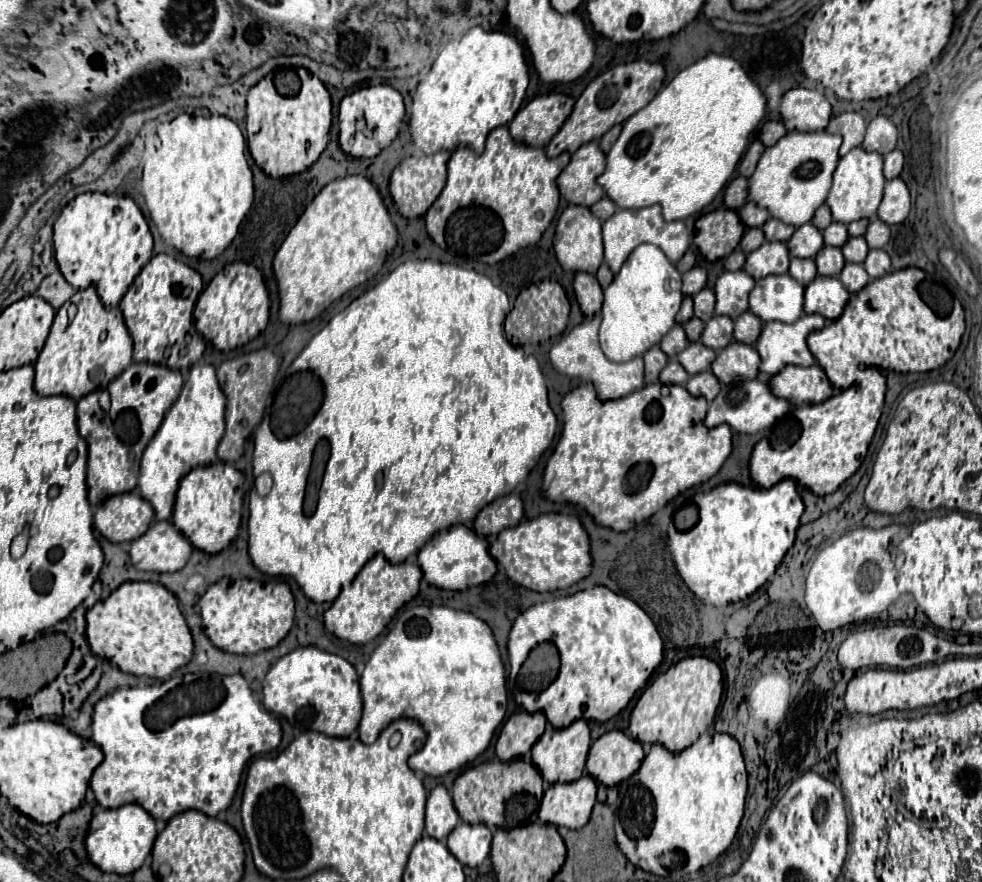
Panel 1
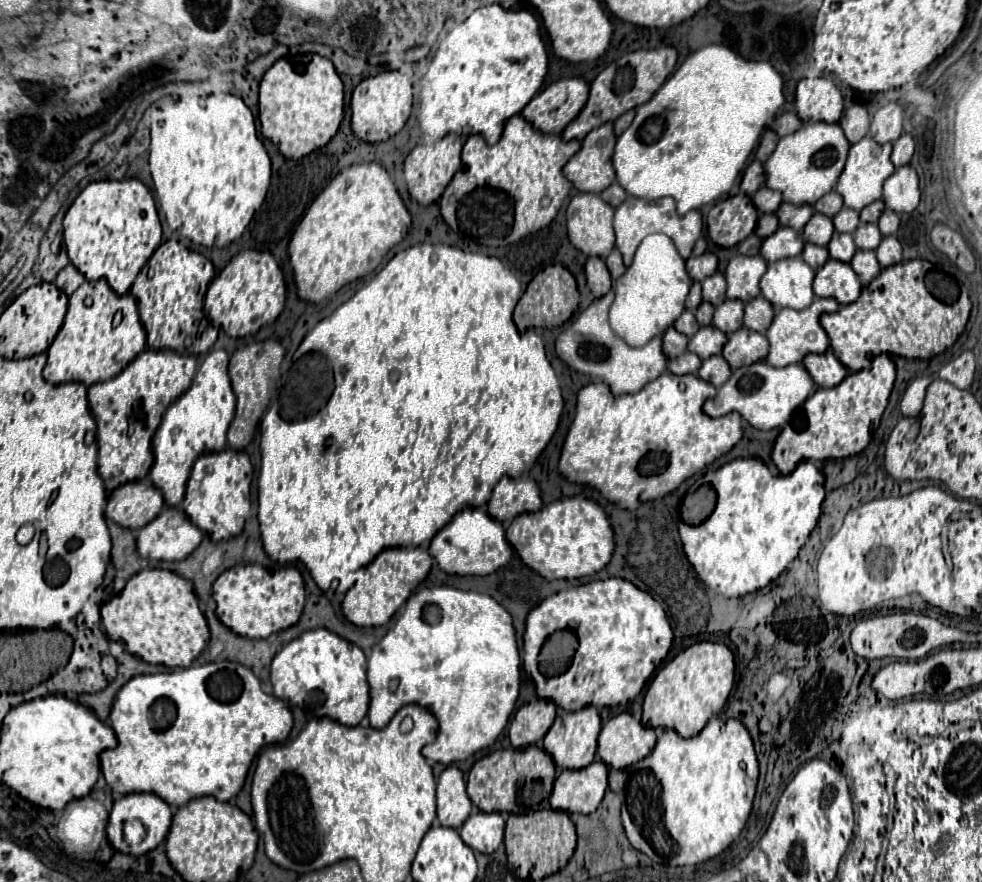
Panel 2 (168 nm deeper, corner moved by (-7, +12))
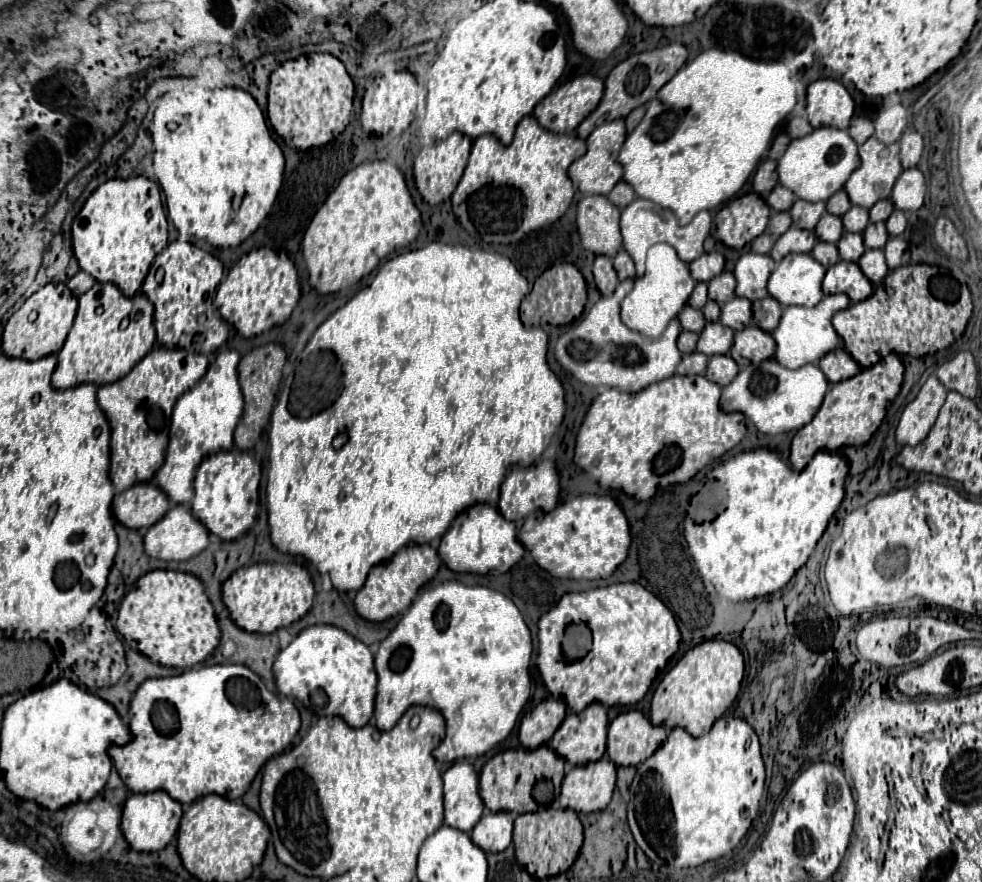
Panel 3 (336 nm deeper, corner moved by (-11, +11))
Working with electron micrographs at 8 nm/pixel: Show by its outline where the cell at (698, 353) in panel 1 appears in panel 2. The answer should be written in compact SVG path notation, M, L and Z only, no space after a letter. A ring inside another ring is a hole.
M702 326L688 344L688 350L698 354L702 360L706 360L708 356L720 354L724 344L728 342L728 336L724 332L720 332L716 326Z

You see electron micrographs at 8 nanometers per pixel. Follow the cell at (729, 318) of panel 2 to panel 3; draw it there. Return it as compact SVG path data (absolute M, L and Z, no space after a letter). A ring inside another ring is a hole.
M734 297L732 301L728 301L724 307L722 307L722 313L720 313L720 323L734 329L734 331L740 331L744 327L748 327L752 323L752 303L744 297Z

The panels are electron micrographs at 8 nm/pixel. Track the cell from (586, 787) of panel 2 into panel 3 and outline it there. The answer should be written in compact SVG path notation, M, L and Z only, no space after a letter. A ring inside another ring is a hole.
M600 759L582 767L574 767L562 781L560 805L576 813L602 811L616 787L616 765Z

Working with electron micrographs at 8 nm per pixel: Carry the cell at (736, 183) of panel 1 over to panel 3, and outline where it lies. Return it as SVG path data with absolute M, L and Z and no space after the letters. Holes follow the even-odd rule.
M766 159L766 161L762 161L760 167L756 169L756 175L754 175L754 179L752 179L752 187L754 187L756 193L768 195L768 193L774 189L776 181L778 181L778 177L776 177L776 161Z

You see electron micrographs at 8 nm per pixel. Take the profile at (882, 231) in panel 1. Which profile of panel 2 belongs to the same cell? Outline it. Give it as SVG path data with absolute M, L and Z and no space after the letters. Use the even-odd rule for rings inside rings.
M884 210L884 214L882 214L880 220L878 220L878 228L880 228L882 236L892 236L892 234L896 234L898 226L900 226L898 214L892 212L892 210Z

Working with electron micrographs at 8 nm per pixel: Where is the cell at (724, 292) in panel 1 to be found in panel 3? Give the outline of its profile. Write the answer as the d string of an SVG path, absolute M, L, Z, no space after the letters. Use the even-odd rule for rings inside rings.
M744 253L734 267L736 275L736 295L746 297L748 301L764 299L766 293L766 281L774 269L774 261L770 255L760 253Z

